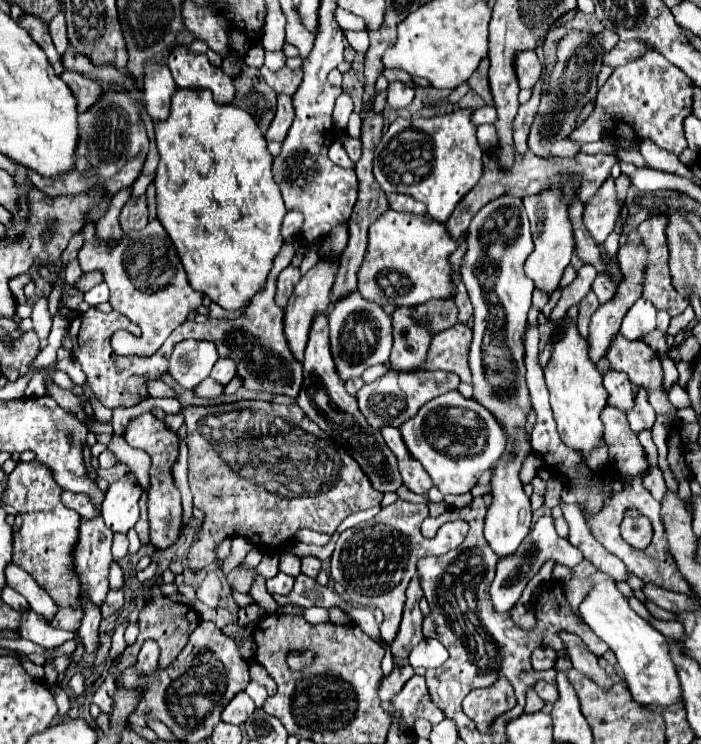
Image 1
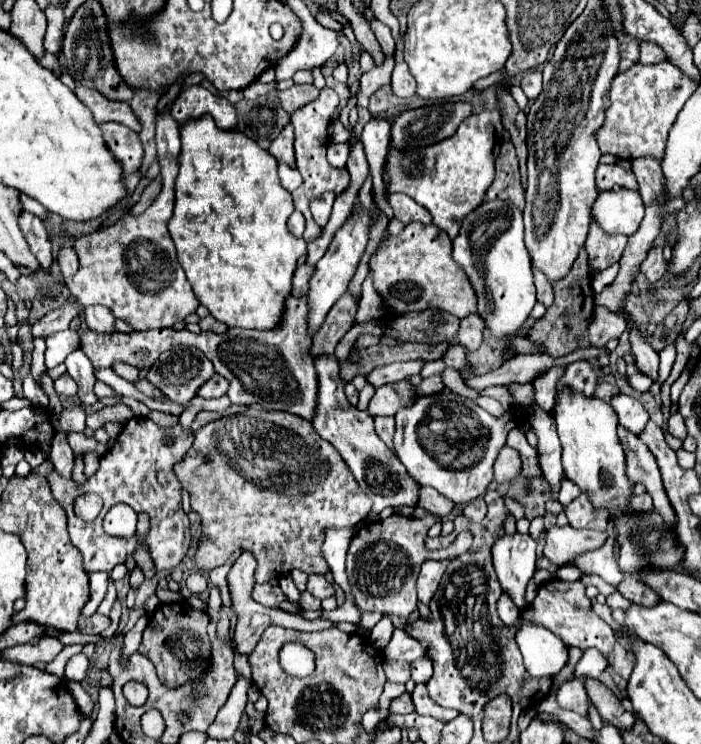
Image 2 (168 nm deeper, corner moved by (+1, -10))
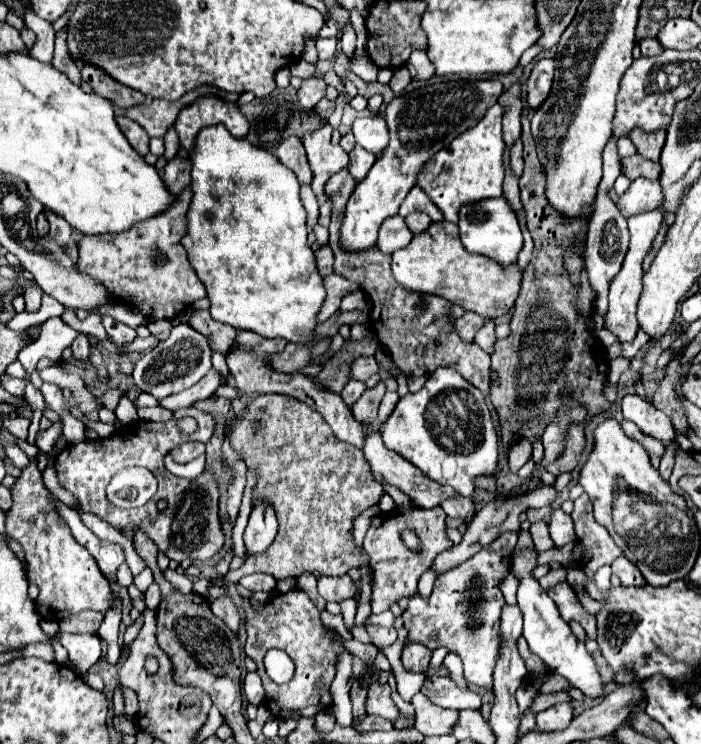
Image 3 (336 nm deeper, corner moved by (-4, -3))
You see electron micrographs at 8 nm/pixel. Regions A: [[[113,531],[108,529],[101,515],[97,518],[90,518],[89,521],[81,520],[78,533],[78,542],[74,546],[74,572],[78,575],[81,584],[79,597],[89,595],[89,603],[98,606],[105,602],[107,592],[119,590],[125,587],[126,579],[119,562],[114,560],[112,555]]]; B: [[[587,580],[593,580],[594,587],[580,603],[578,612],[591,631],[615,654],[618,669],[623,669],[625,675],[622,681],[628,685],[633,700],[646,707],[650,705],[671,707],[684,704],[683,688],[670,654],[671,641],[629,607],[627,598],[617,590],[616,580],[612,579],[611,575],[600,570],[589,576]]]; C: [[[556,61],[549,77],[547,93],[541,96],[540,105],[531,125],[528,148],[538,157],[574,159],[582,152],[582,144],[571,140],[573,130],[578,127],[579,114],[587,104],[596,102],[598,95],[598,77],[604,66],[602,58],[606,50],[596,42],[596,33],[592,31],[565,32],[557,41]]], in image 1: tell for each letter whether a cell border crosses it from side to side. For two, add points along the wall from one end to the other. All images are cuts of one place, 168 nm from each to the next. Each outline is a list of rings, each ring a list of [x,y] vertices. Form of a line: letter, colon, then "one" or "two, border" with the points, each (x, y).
A: two, border (113, 559), (109, 565), (107, 576), (110, 589)
B: one
C: one

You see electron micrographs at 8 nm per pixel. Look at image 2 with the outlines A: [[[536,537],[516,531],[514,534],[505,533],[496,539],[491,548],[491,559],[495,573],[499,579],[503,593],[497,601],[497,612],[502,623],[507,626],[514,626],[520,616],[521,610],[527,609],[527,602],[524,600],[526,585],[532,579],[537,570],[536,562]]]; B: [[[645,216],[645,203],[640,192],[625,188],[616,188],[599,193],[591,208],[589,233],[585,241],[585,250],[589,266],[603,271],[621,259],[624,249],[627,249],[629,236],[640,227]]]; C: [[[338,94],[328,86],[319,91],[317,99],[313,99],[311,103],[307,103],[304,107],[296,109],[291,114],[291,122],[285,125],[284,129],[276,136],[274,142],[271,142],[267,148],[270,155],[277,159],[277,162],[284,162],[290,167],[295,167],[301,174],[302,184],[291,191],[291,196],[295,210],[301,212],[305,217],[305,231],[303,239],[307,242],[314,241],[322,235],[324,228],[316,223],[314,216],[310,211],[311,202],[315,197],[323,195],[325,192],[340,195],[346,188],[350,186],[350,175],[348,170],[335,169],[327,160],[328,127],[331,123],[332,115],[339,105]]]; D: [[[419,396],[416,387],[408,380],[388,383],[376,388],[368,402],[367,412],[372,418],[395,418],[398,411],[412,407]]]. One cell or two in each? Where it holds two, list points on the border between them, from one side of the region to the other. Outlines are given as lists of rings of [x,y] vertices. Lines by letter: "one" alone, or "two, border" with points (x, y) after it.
A: two, border (503, 591), (505, 590), (521, 609)
B: two, border (593, 223), (607, 234), (622, 233), (628, 236)
C: two, border (291, 122), (294, 134), (292, 146), (295, 166)
D: one

